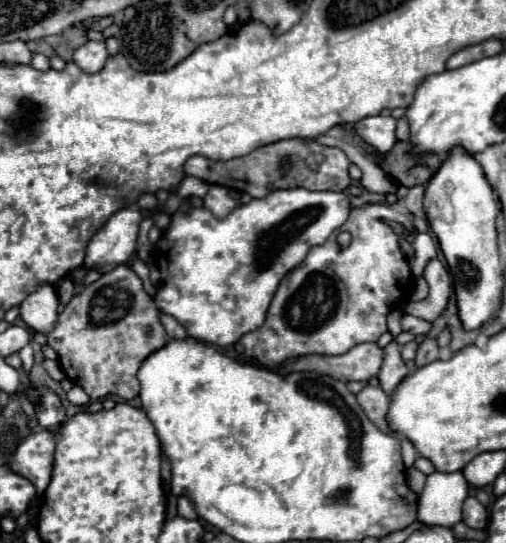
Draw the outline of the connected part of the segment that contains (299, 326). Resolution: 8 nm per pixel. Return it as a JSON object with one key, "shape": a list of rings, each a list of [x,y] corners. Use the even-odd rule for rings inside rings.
{"shape":[[[387,204],[353,208],[349,220],[339,228],[339,232],[351,232],[353,242],[341,248],[333,234],[323,246],[309,250],[307,260],[289,272],[289,284],[287,276],[283,278],[269,306],[265,324],[241,338],[245,354],[255,358],[263,368],[275,370],[287,358],[303,354],[335,356],[351,350],[355,344],[377,342],[377,338],[387,332],[385,318],[393,308],[393,300],[403,300],[409,284],[413,284],[411,270],[399,246],[399,234],[383,224],[383,220],[399,222],[413,232],[413,214],[395,212]]]}

